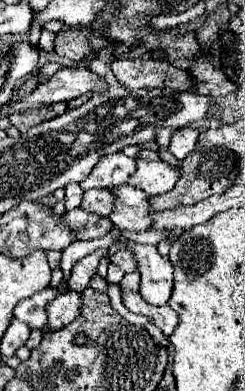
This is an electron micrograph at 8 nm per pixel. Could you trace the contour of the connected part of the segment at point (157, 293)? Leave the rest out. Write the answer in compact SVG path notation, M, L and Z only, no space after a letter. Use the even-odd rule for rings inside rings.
M133 244L131 252L139 260L141 274L141 296L145 302L153 306L163 306L171 298L173 292L173 266L169 258L161 256L155 246Z

